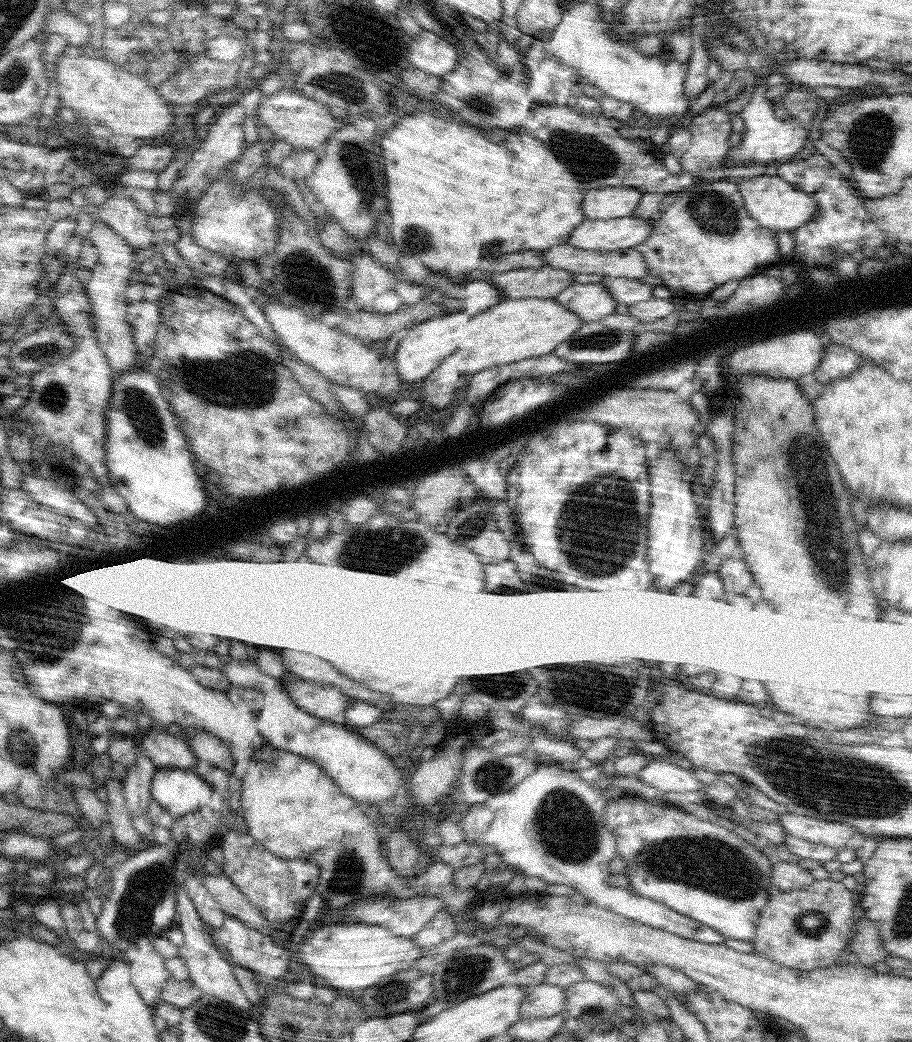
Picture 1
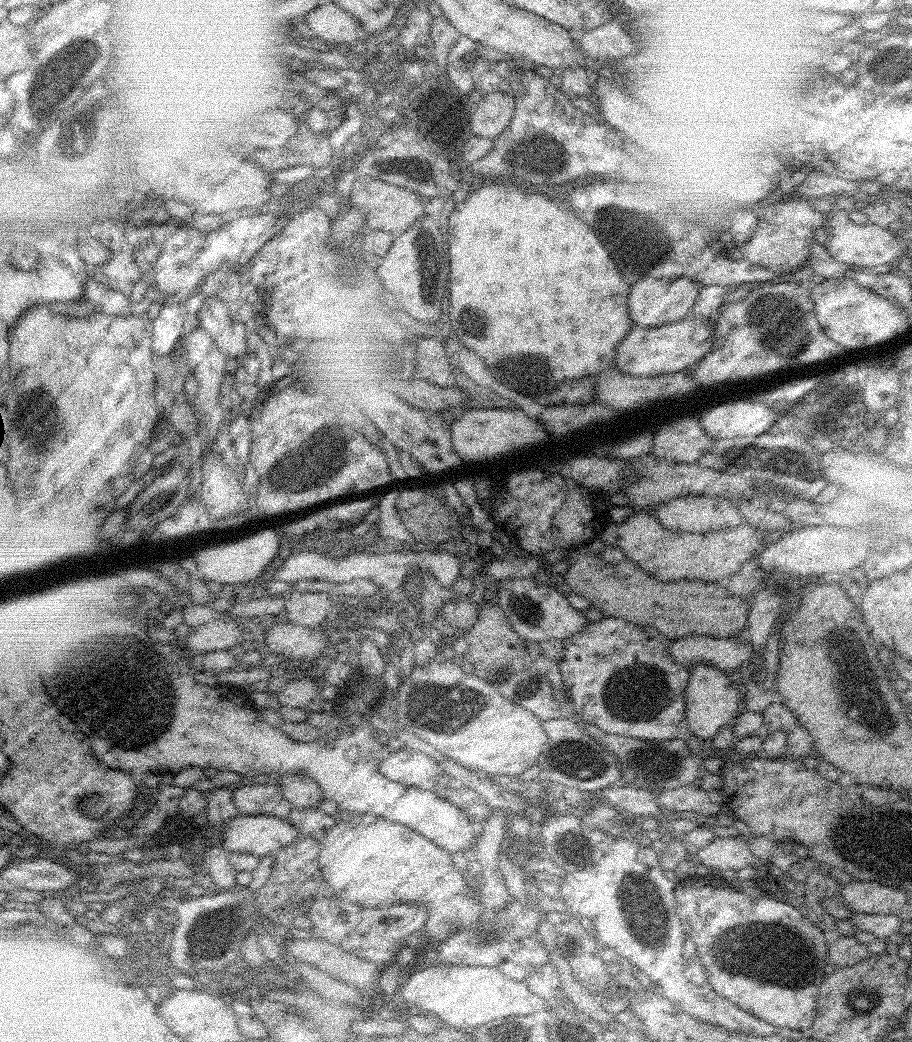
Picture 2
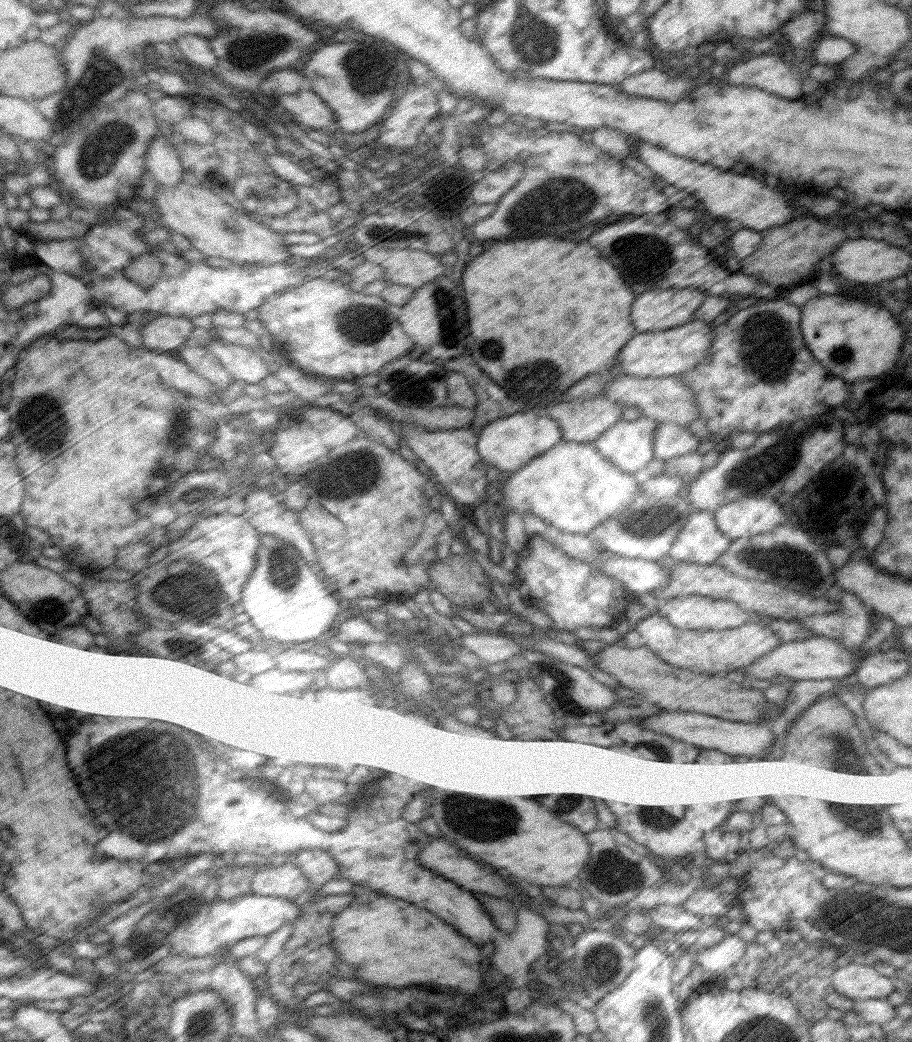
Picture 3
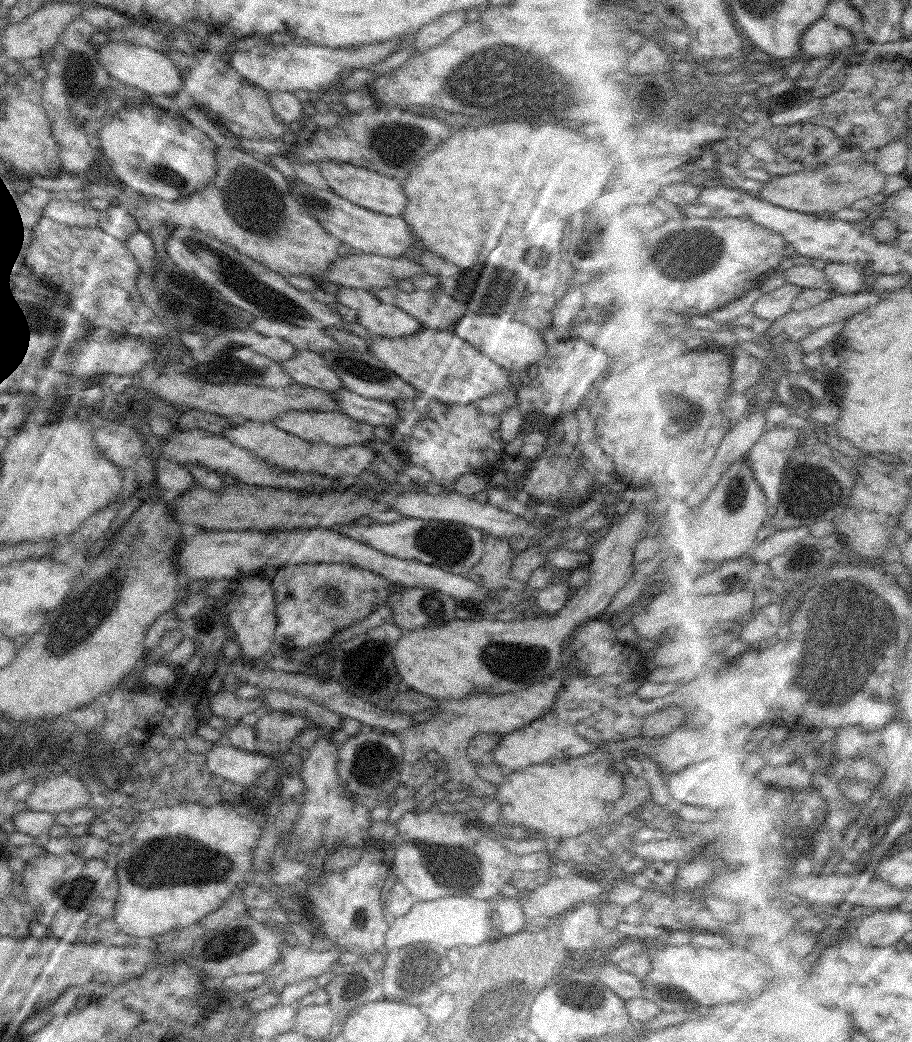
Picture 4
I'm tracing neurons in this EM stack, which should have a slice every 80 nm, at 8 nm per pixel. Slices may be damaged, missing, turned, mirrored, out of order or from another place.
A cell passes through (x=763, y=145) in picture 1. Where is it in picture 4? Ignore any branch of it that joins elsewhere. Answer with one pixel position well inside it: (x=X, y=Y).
(x=137, y=66)

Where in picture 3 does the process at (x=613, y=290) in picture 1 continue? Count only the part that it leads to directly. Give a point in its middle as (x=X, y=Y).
(x=667, y=441)

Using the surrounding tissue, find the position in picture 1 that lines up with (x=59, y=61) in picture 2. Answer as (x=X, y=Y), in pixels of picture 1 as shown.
(x=8, y=0)

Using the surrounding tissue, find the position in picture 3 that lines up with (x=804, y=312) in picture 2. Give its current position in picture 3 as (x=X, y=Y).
(x=789, y=330)

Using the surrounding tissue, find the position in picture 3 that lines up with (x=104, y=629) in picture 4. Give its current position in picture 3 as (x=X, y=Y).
(x=835, y=823)

